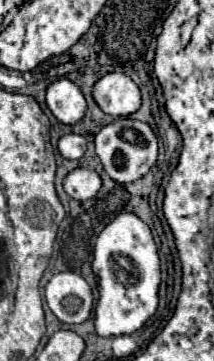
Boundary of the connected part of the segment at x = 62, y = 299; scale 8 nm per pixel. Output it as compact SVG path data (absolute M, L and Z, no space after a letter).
M60 272L46 284L46 302L54 316L66 324L88 320L94 304L88 282L76 272Z

